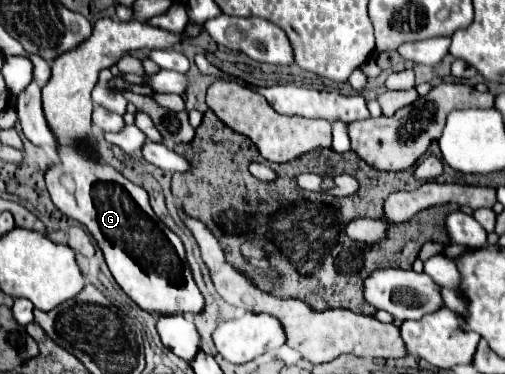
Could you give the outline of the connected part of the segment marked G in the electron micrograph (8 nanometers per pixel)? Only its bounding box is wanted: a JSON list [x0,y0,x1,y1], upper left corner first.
[42,18,204,314]

